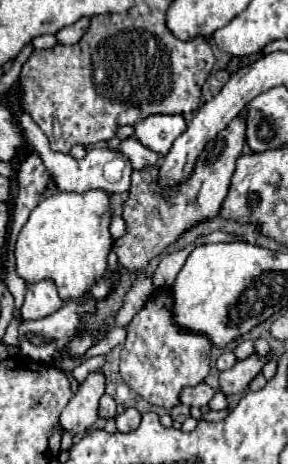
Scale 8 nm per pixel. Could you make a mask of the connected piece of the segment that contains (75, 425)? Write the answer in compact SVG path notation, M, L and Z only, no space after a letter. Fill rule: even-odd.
M101 371L89 373L87 379L79 383L77 393L63 409L61 427L71 433L87 431L99 419L97 411L103 393L105 393L105 375Z

